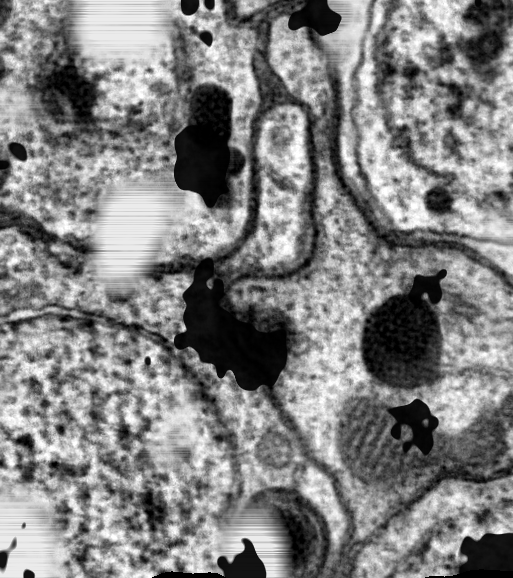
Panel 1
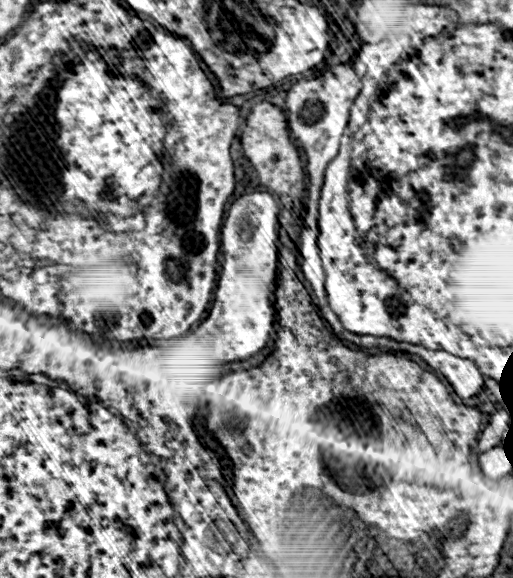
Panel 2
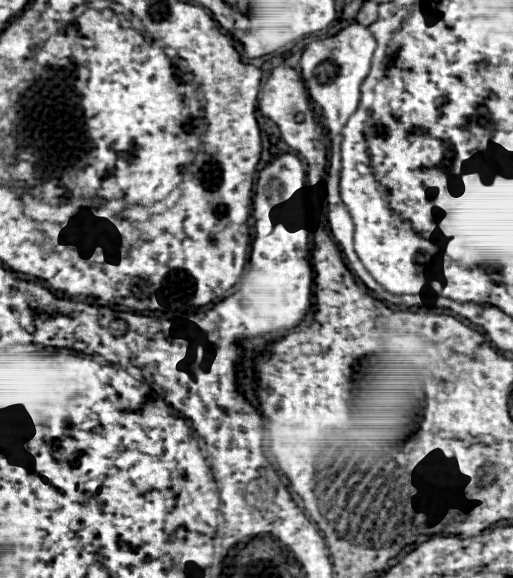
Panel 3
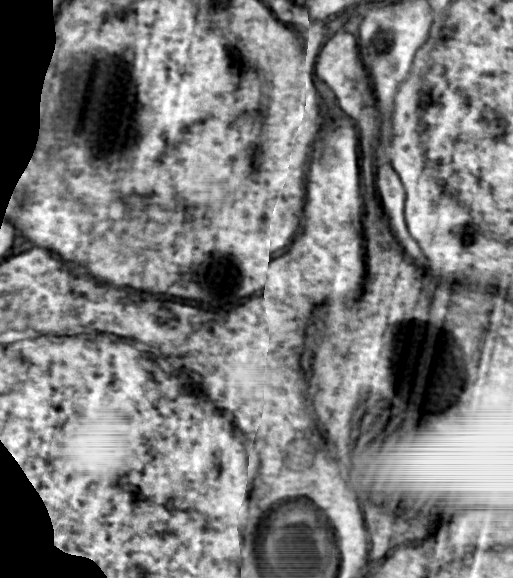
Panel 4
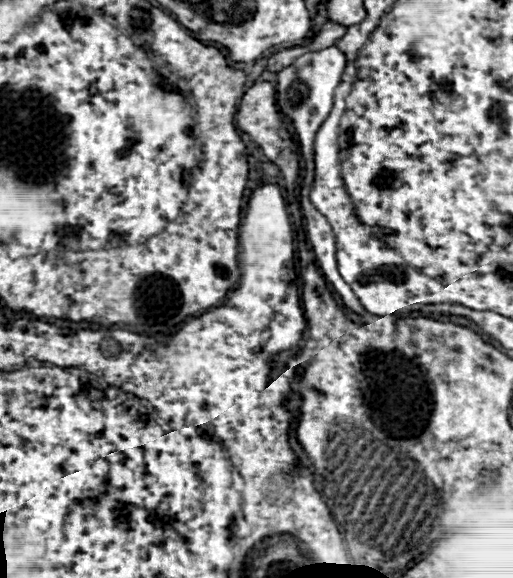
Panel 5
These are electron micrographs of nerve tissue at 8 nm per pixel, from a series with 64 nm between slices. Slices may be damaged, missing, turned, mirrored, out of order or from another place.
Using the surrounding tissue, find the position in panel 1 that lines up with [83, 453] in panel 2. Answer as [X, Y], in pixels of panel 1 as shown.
[130, 381]

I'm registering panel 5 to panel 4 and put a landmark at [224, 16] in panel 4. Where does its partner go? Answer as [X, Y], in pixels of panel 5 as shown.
[143, 40]

